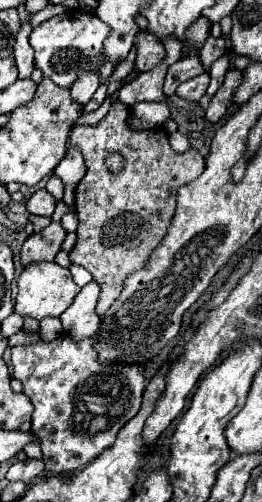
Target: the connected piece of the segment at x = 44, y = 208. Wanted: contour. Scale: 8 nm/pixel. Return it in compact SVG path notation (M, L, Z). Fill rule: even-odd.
M45 189L35 191L35 193L27 199L27 211L29 211L31 215L51 217L51 215L53 215L53 209L55 209L55 201L53 201L53 197L51 197Z

